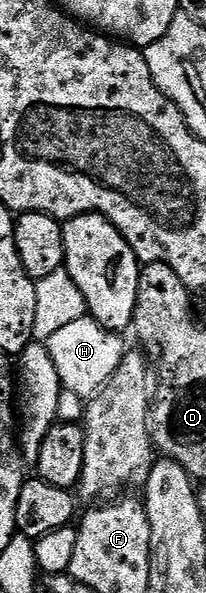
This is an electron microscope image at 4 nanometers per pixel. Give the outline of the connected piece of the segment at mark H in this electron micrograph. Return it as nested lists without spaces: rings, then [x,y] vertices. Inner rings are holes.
[[[91,316],[69,323],[67,327],[62,327],[62,331],[54,331],[54,335],[46,338],[46,344],[50,359],[54,359],[61,386],[67,392],[85,399],[95,397],[118,371],[118,363],[122,363],[126,346],[120,337],[123,336],[119,332],[104,329]]]

